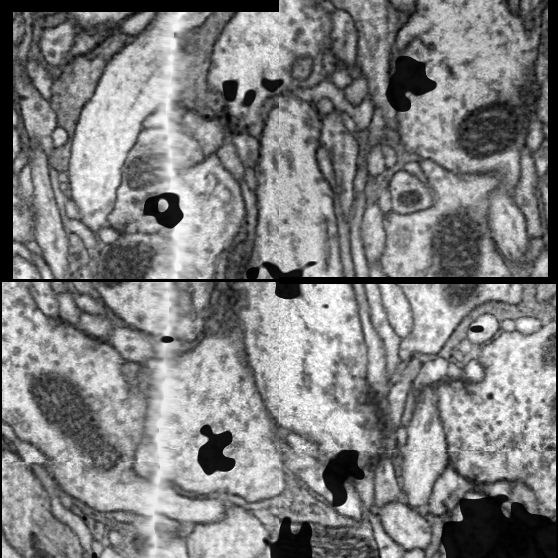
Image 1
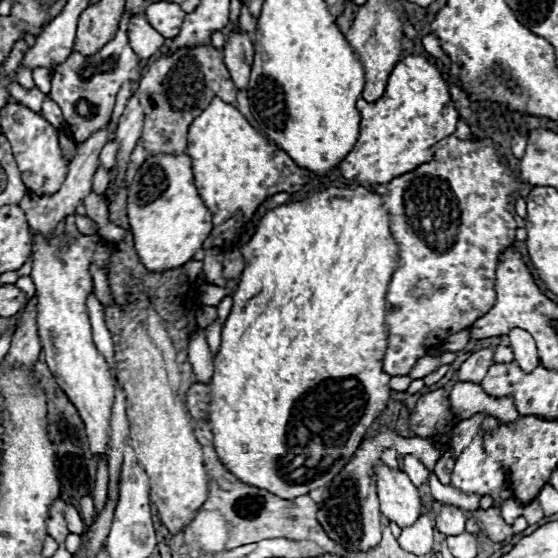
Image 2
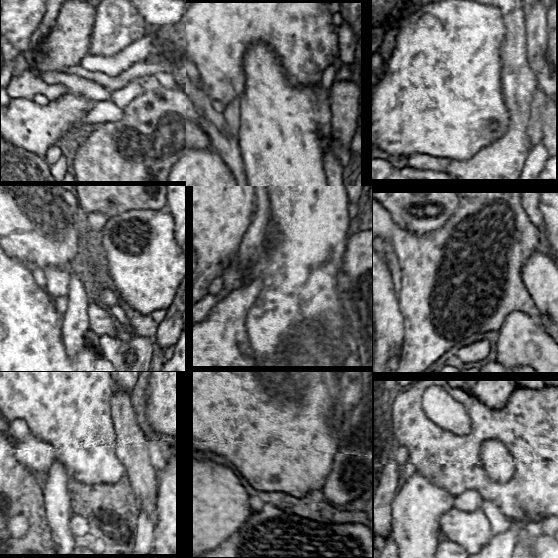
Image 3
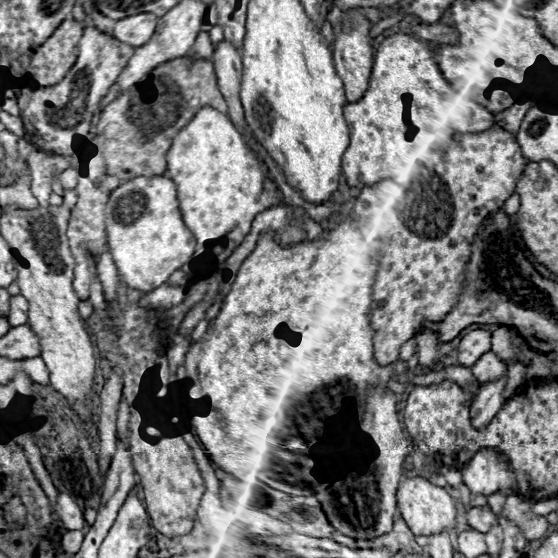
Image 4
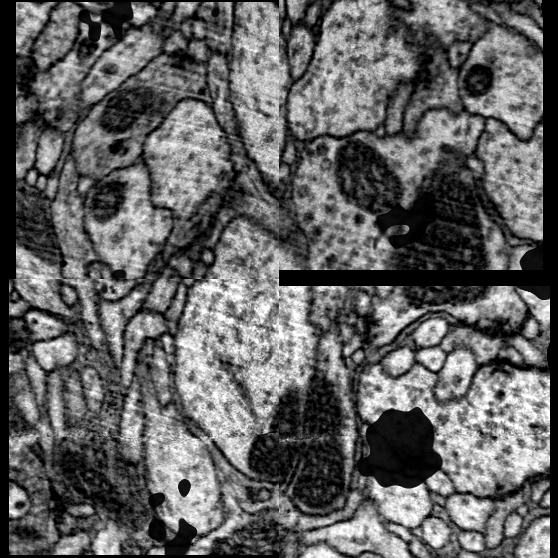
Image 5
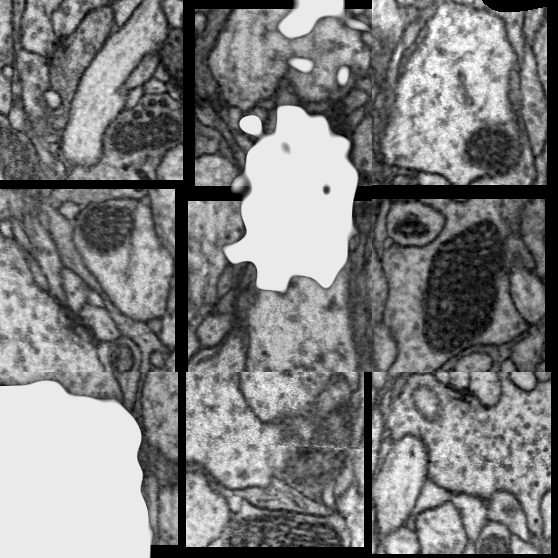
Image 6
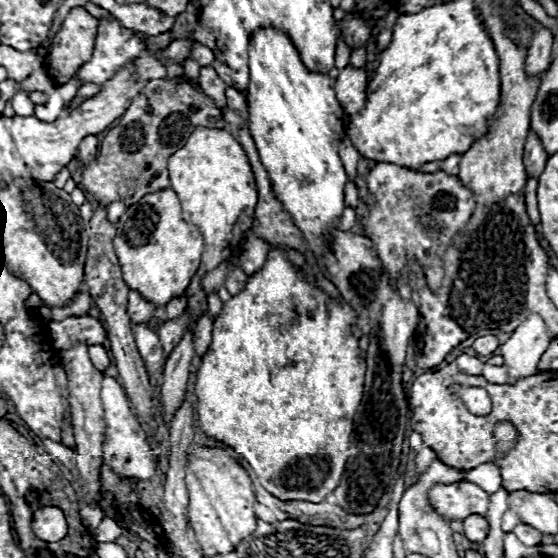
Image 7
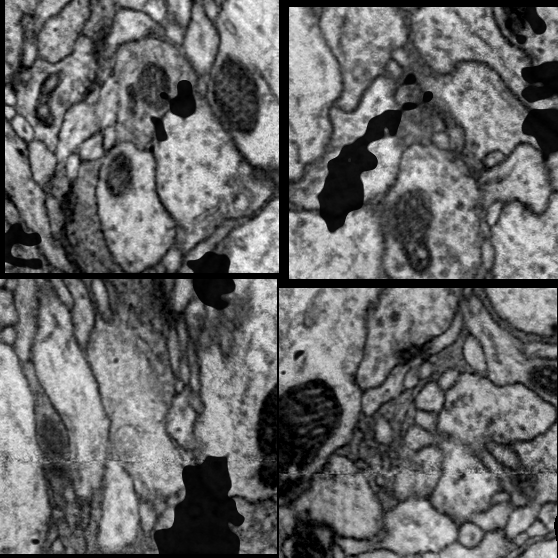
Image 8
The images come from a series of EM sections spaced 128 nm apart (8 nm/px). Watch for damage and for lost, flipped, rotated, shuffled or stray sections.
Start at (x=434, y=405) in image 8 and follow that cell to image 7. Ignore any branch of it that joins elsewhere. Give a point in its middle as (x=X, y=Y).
(x=485, y=346)

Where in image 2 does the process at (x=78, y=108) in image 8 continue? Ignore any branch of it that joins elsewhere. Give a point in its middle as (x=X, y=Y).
(x=43, y=213)

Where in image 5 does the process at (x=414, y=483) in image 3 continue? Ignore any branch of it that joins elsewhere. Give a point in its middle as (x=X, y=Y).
(x=367, y=531)

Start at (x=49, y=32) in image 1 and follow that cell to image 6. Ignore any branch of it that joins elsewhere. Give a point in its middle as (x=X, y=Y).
(x=66, y=21)

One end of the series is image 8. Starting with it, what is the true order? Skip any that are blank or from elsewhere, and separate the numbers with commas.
8, 2, 4, 5, 7, 3, 6, 1

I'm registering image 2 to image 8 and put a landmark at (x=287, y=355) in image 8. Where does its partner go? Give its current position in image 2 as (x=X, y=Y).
(x=315, y=341)

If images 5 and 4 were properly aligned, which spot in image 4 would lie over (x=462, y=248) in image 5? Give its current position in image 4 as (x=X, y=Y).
(x=506, y=273)

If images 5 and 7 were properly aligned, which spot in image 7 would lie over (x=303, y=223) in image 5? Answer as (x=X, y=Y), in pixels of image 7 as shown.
(x=367, y=255)

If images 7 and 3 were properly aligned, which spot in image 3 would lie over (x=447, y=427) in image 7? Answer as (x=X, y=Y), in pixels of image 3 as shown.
(x=433, y=448)

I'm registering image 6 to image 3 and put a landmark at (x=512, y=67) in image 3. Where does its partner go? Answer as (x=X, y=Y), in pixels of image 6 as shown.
(x=508, y=83)

